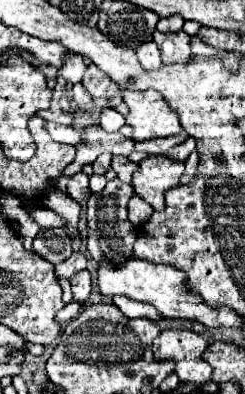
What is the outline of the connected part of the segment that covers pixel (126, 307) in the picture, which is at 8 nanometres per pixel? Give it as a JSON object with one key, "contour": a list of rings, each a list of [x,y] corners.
{"contour":[[[114,297],[114,305],[120,307],[120,311],[128,317],[150,317],[154,321],[164,319],[164,315],[160,315],[156,309],[152,309],[148,303],[138,303],[138,301],[130,301],[126,297]]]}

